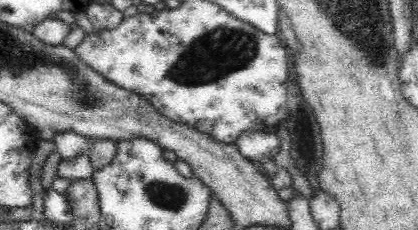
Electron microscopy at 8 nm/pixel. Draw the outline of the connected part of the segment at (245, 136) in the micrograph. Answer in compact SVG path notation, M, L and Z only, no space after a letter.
M275 130L240 132L233 144L245 159L252 162L261 162L264 156L277 154L281 143Z

